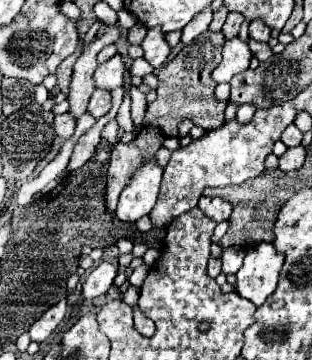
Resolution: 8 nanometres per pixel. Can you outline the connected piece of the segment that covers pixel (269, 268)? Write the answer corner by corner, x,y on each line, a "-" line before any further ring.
260,242
248,248
242,268
238,270
236,292
250,300
254,306
262,306
266,298
278,286
278,274
284,264
284,254
274,248
272,242

